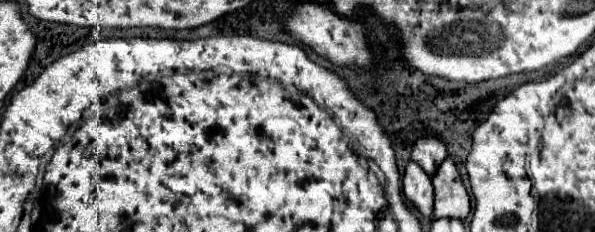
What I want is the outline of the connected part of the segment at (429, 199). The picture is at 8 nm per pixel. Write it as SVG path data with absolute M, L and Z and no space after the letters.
M410 160L406 166L402 190L404 190L404 196L418 208L420 214L432 216L434 186L430 182L430 176L414 160Z

